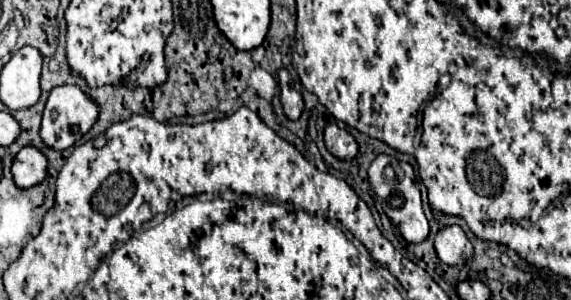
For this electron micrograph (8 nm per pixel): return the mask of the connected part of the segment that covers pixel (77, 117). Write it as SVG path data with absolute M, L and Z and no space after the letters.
M64 85L52 89L44 113L42 113L42 125L40 125L40 139L46 147L52 147L56 151L64 151L74 145L82 135L90 131L90 127L98 119L98 105L88 99L76 85Z

